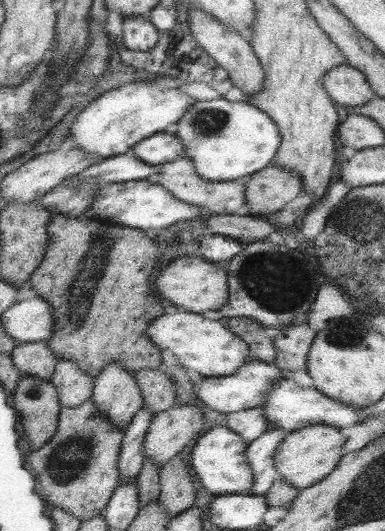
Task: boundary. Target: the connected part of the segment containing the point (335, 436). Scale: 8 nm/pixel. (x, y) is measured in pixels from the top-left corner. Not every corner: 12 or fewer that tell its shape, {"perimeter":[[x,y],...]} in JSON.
{"perimeter":[[317,424],[284,435],[274,469],[297,489],[334,470],[344,440]]}

